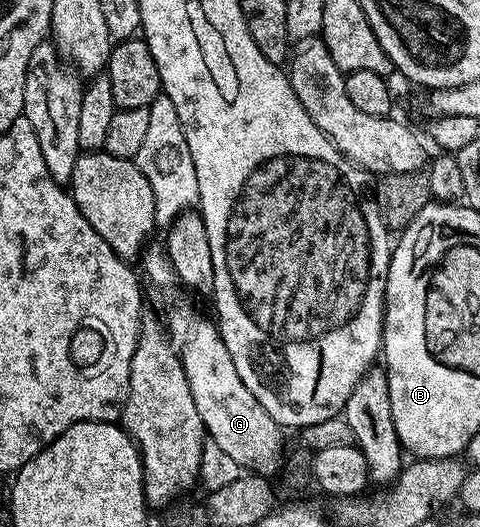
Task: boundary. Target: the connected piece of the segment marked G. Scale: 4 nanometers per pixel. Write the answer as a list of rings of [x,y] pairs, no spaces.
[[[147,248],[141,254],[141,261],[140,273],[145,284],[154,288],[155,299],[166,308],[170,344],[178,350],[178,357],[182,360],[184,375],[188,379],[196,411],[200,411],[206,436],[215,440],[217,446],[243,470],[253,471],[258,475],[271,475],[274,472],[277,474],[284,457],[283,430],[274,422],[272,415],[268,415],[268,411],[260,407],[256,395],[252,395],[252,391],[244,387],[244,379],[240,379],[232,363],[232,355],[228,355],[228,347],[218,333],[217,324],[213,320],[205,321],[200,314],[195,314],[188,306],[181,305],[179,279],[165,248]]]

